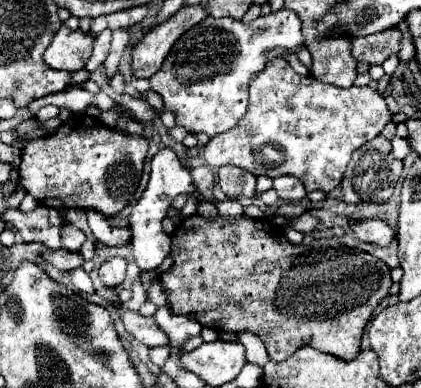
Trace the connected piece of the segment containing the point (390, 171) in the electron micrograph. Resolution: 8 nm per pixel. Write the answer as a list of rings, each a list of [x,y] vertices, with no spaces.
[[[376,136],[370,142],[366,142],[364,146],[360,146],[358,150],[354,150],[352,160],[340,182],[342,198],[344,198],[344,202],[362,202],[362,200],[386,202],[392,196],[400,174],[402,174],[402,160],[396,160],[392,156],[390,140],[386,140],[384,136]]]

